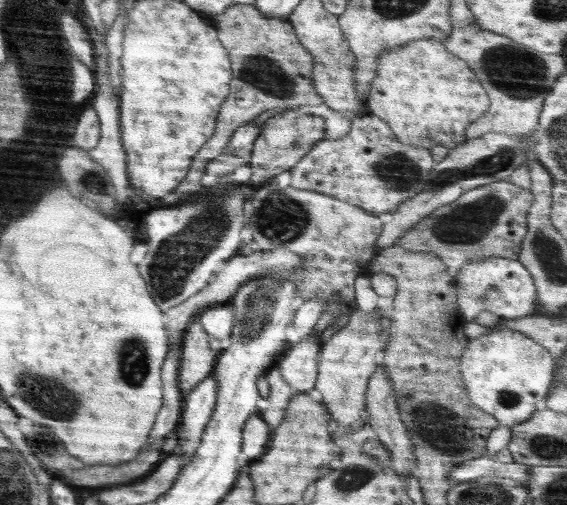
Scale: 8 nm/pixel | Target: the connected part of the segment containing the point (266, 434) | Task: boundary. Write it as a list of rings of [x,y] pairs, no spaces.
[[[260,414],[248,418],[242,431],[242,447],[239,455],[241,470],[262,457],[271,437],[269,426],[261,419]]]

